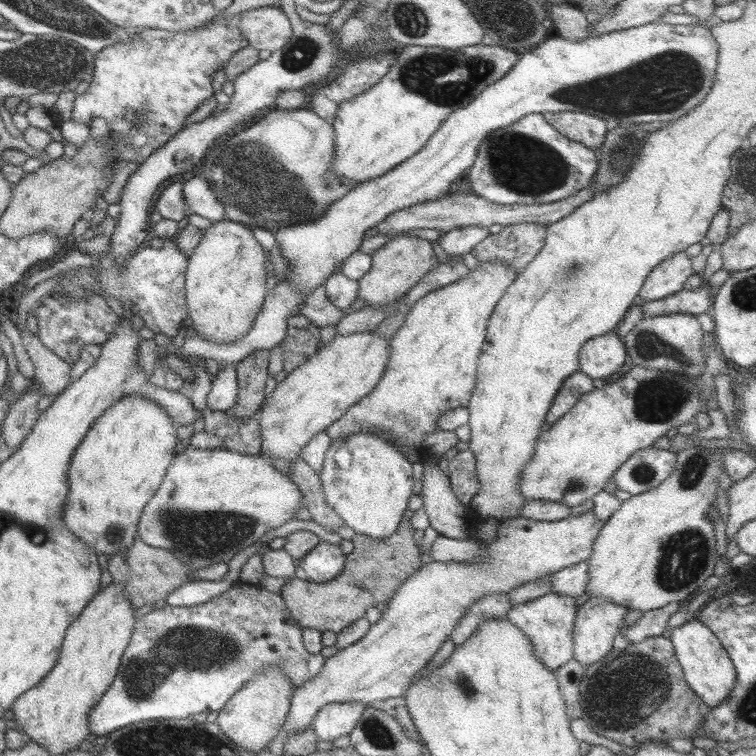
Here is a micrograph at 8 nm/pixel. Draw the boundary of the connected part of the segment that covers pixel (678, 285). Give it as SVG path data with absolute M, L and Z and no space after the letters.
M684 251L675 253L649 271L637 296L643 301L672 296L682 290L682 282L692 274L690 259Z

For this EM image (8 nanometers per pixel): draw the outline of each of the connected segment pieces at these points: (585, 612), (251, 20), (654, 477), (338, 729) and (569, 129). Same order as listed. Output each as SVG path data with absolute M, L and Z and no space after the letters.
M591 597L579 605L572 625L572 658L582 667L603 658L610 650L613 638L619 634L623 618L628 614L625 606Z
M275 7L241 12L238 28L247 45L270 53L282 48L292 34L286 15Z
M652 446L636 450L610 477L615 489L629 496L654 488L673 471L675 453Z
M333 702L321 706L311 720L311 730L323 742L348 735L364 708L359 702Z
M545 112L541 116L565 139L597 152L609 127L601 118L581 112Z

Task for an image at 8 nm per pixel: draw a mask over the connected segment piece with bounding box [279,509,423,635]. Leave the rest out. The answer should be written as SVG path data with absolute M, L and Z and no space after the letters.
M404 511L396 532L386 538L367 538L354 534L350 539L353 550L345 555L341 573L327 582L314 583L299 580L293 576L279 588L279 596L285 609L291 613L290 618L302 628L329 631L335 635L347 625L363 618L365 610L377 603L386 603L395 589L423 562L419 548L412 540L414 529L410 525L412 512Z

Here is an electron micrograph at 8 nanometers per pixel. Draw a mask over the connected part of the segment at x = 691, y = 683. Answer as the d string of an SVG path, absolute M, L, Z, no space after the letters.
M691 619L682 626L670 630L675 658L682 670L682 677L695 696L710 709L719 706L729 696L735 682L734 666L721 646L715 634L709 628L702 626L697 620Z

